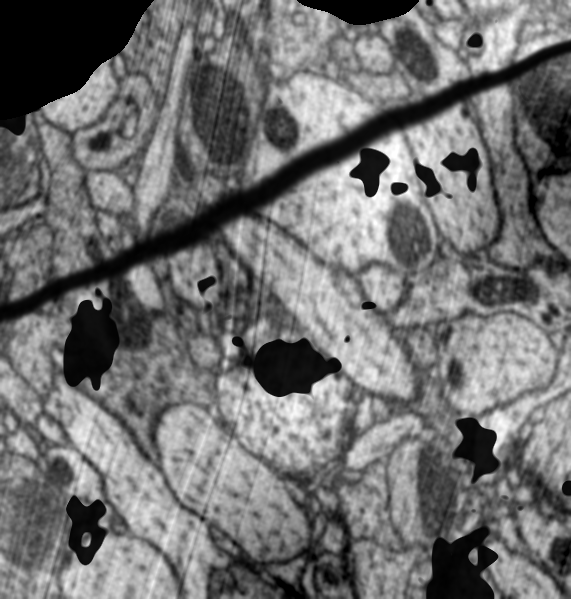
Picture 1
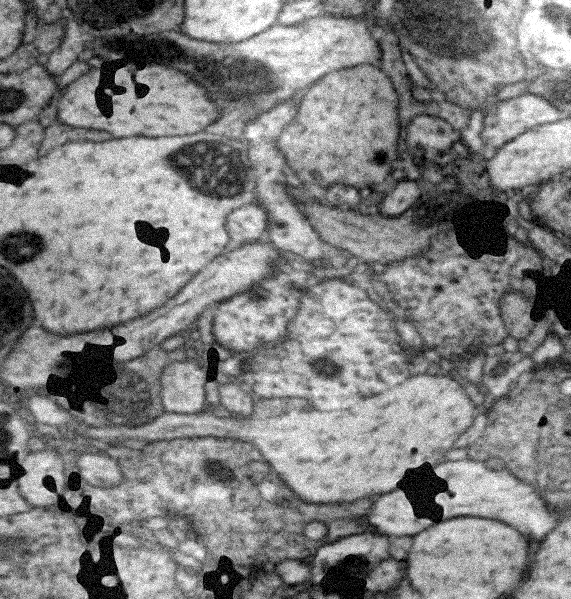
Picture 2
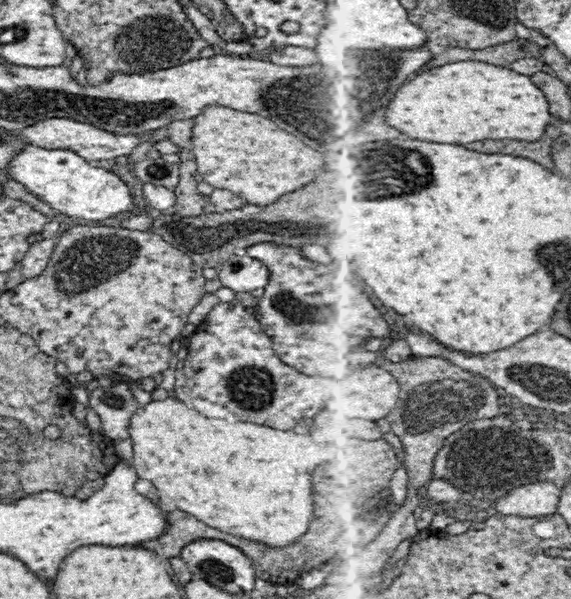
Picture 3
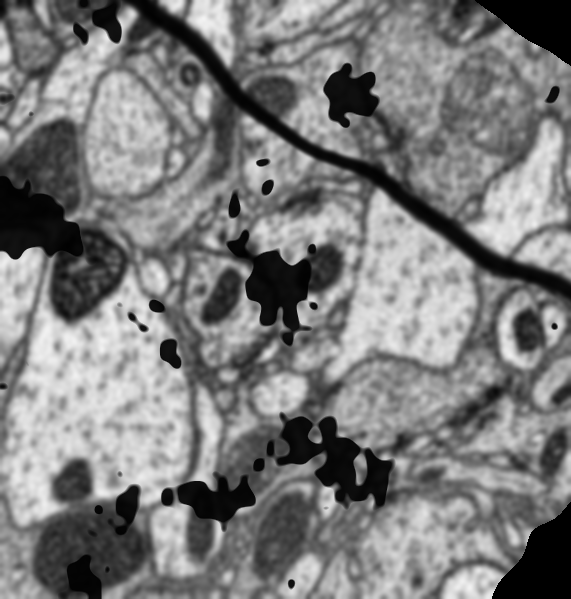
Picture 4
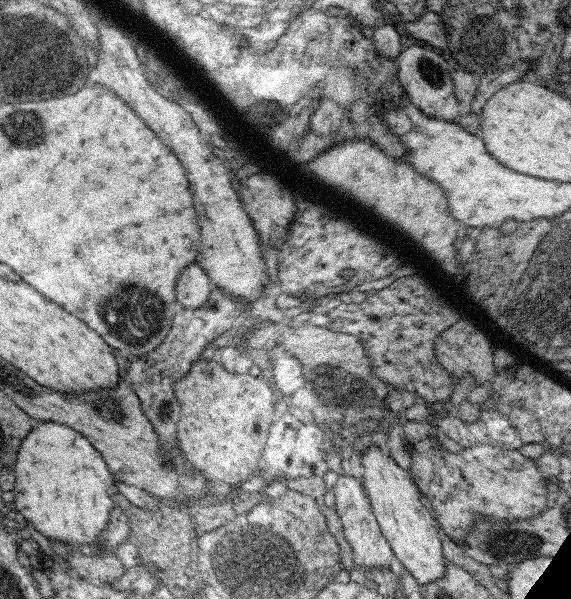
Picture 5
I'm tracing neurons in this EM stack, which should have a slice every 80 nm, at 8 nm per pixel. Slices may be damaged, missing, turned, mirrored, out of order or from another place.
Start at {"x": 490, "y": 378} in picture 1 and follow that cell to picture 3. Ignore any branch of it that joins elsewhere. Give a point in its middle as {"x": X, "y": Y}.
{"x": 246, "y": 154}

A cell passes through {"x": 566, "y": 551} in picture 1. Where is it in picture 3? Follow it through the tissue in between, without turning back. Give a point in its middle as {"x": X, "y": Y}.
{"x": 91, "y": 144}

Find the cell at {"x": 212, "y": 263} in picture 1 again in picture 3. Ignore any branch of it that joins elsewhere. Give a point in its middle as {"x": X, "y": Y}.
{"x": 370, "y": 393}

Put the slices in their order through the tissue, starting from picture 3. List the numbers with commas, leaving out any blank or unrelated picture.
3, 4, 2, 5, 1

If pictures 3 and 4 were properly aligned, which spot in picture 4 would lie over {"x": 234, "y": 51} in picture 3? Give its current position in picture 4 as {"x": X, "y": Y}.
{"x": 49, "y": 68}

